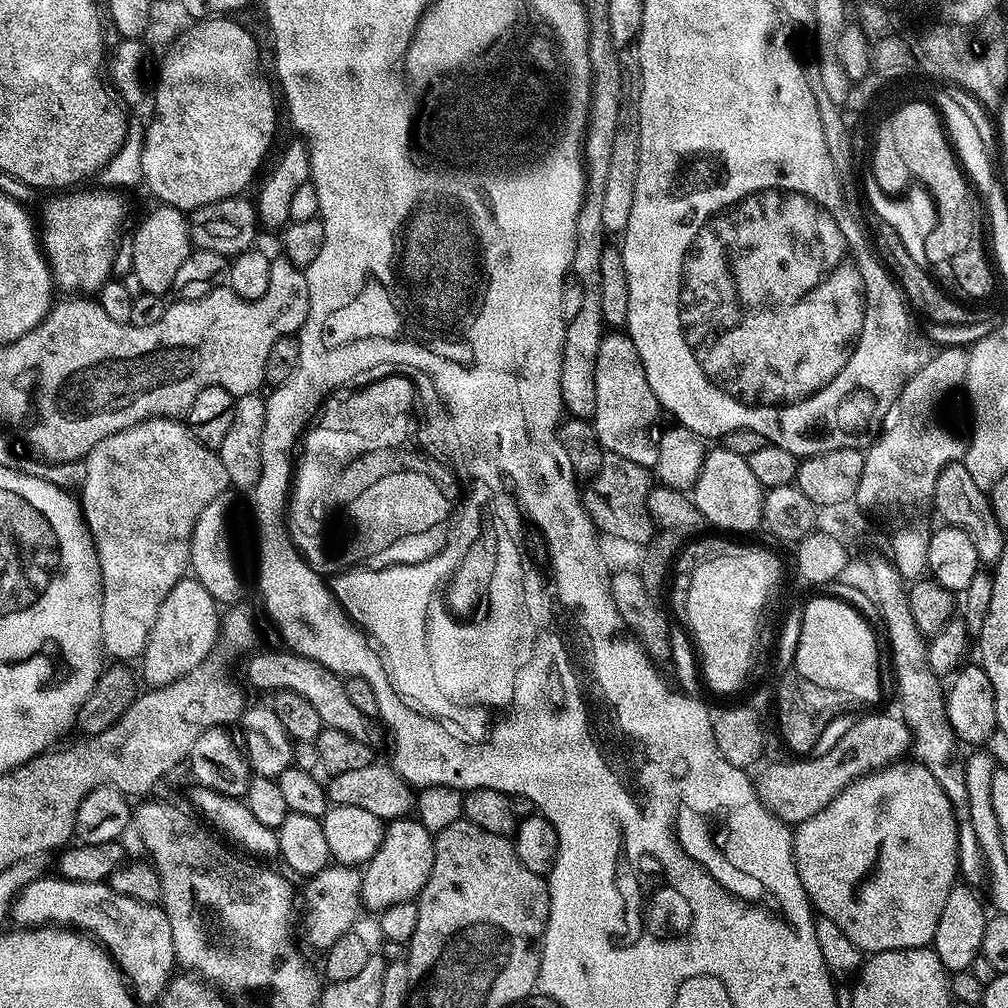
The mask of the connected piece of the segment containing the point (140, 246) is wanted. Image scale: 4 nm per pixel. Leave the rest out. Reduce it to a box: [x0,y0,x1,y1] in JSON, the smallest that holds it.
[132,203,194,297]

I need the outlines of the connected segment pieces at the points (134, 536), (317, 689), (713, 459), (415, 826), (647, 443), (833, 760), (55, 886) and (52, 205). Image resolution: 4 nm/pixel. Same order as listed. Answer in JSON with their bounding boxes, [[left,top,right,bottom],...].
[[82,418,230,662],[248,650,382,746],[690,446,766,532],[360,818,434,914],[594,330,661,470],[754,714,912,826],[11,874,177,1005],[42,190,124,294]]

